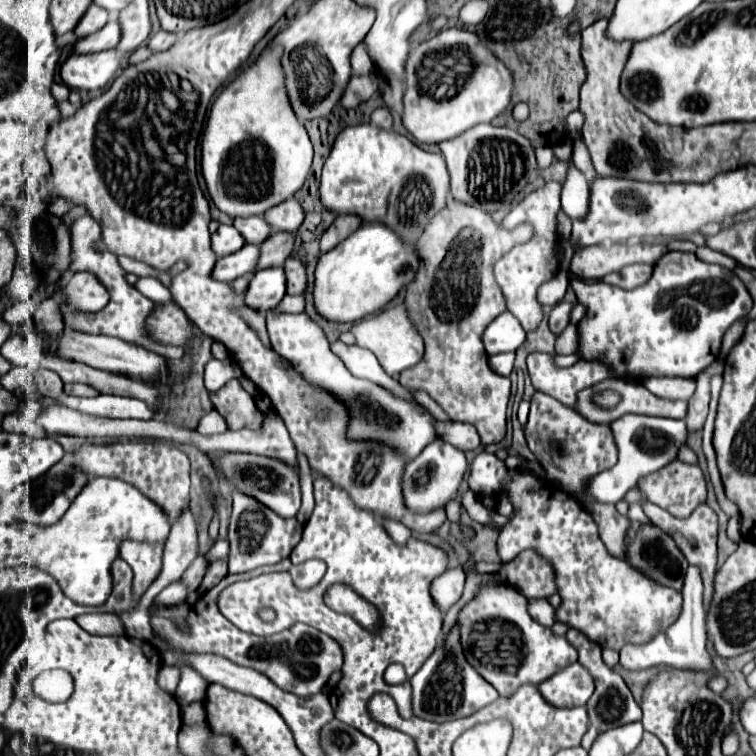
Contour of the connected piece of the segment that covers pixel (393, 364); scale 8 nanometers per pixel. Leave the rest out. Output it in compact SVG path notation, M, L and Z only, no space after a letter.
M395 305L387 311L381 311L381 315L367 317L367 319L363 319L363 323L355 323L349 331L353 333L359 347L365 347L375 353L383 371L389 373L391 377L397 377L401 371L411 369L413 365L417 365L423 359L425 345L423 345L421 335L417 333L417 327L413 325L409 313L407 313L405 305Z

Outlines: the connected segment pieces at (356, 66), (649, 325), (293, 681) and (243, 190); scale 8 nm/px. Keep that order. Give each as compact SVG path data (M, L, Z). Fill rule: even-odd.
M359 43L351 55L351 65L353 65L353 75L361 77L361 75L371 75L373 73L373 63L363 47L363 43Z
M669 251L665 253L653 269L651 279L635 287L631 291L623 291L603 281L581 281L573 279L571 287L577 293L577 301L587 305L587 315L581 319L579 333L581 333L581 357L583 359L601 359L607 363L619 377L637 379L645 373L651 375L677 375L677 377L697 377L705 367L709 367L721 349L721 337L731 323L745 317L751 307L751 295L747 293L745 285L733 271L711 265L695 257L695 253L679 253Z
M257 569L249 571L249 573L241 573L241 575L229 573L227 577L223 577L221 583L217 583L203 597L199 597L193 611L189 611L189 633L185 633L183 629L177 629L175 621L169 621L167 617L157 617L157 615L151 617L153 631L159 633L161 637L165 635L165 639L169 639L173 645L181 647L185 653L215 653L215 655L221 655L221 657L233 661L235 665L251 667L251 669L267 675L279 689L289 691L297 697L309 697L309 695L319 693L323 689L323 685L327 683L329 675L333 671L341 669L341 665L343 665L343 653L335 639L331 639L329 635L313 629L309 625L293 625L291 629L281 631L277 635L257 637L257 635L249 635L237 627L233 627L217 611L217 593L233 581L251 579L251 573L255 575Z
M265 47L257 63L245 69L229 87L221 91L215 99L207 127L203 133L201 143L201 171L209 189L209 195L217 209L231 217L249 217L249 215L263 215L267 209L283 203L285 199L293 197L305 183L305 177L311 171L313 161L313 147L303 123L295 117L287 91L285 91L285 75L281 73L281 49Z

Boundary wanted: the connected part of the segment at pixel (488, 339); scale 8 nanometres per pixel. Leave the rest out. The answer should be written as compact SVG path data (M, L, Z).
M505 311L497 319L493 319L493 323L489 323L489 327L485 329L485 335L483 335L483 343L485 343L485 349L489 355L517 351L525 343L525 339L527 339L527 335L521 329L521 323L509 311Z

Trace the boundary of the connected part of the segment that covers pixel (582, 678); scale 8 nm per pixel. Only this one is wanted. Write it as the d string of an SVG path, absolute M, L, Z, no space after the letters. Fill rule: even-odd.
M575 661L573 665L567 665L565 669L557 671L553 677L539 683L541 695L557 707L579 707L589 701L593 695L595 683L591 673Z

